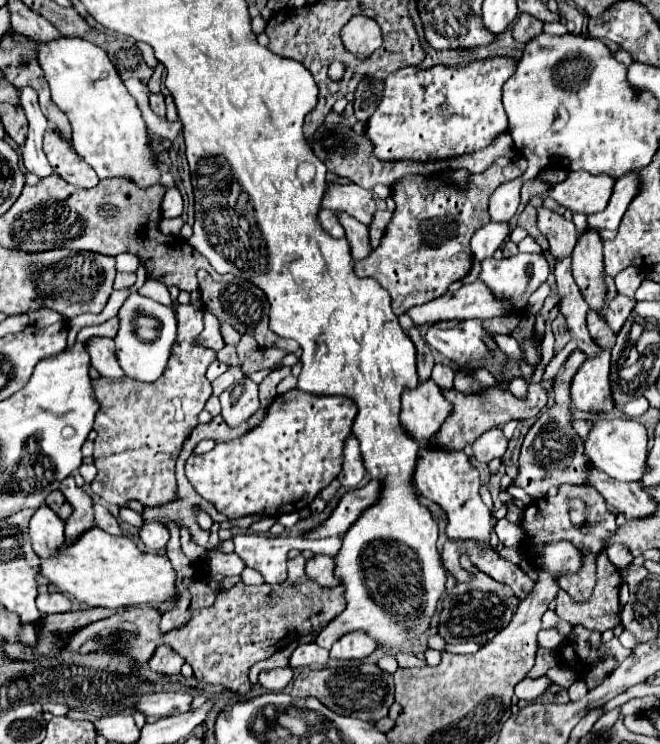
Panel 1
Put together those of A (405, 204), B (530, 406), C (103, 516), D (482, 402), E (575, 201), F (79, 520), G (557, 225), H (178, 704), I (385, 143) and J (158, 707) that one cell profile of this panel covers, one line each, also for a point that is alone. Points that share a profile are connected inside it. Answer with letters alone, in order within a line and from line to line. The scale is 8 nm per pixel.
A
B D
C
E
F
G
H J
I

